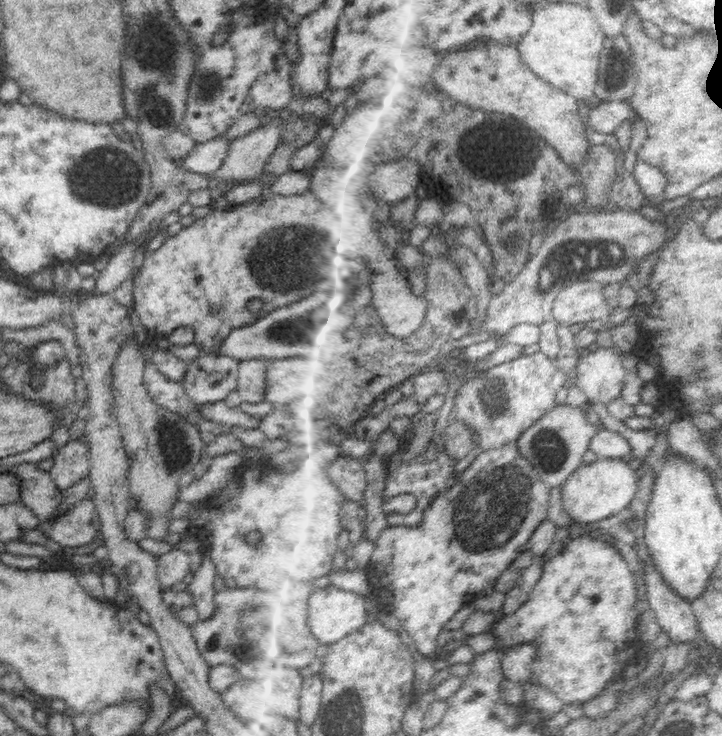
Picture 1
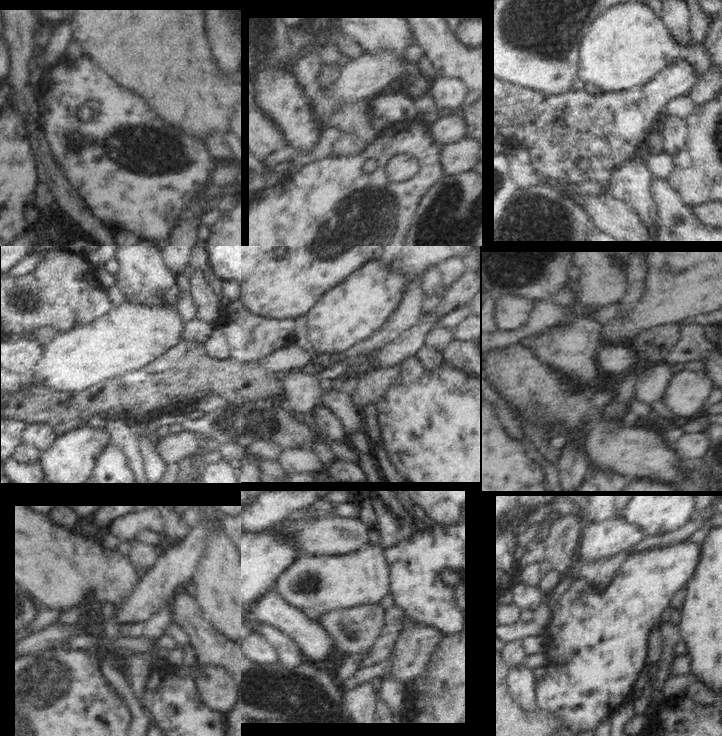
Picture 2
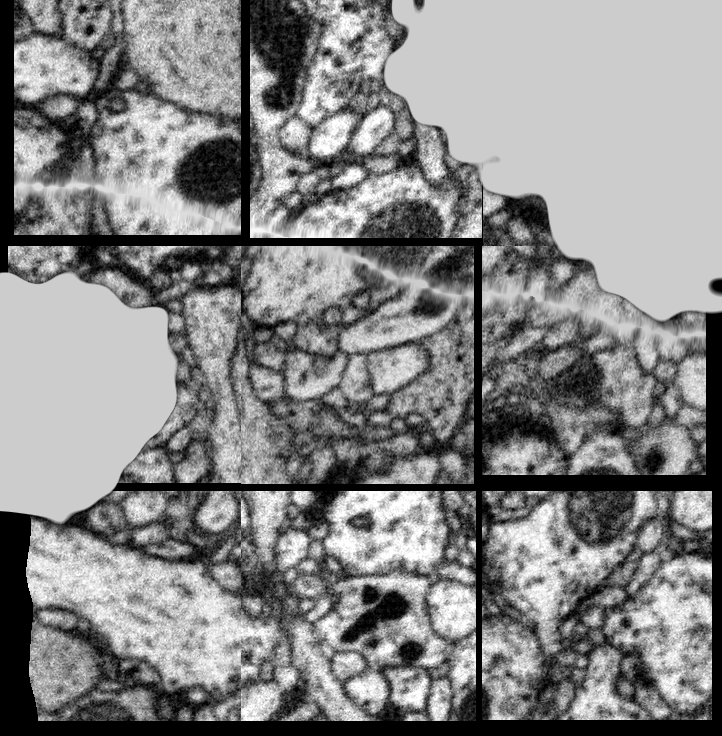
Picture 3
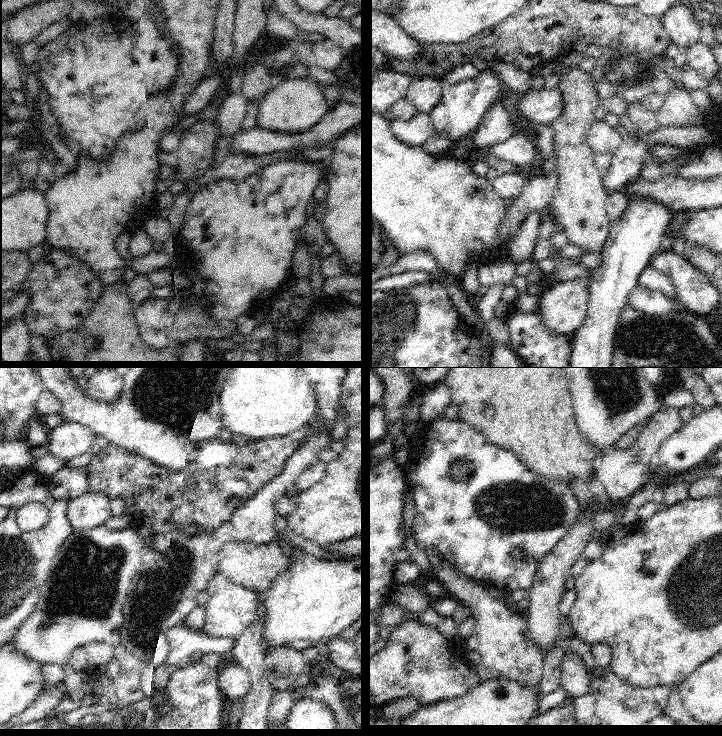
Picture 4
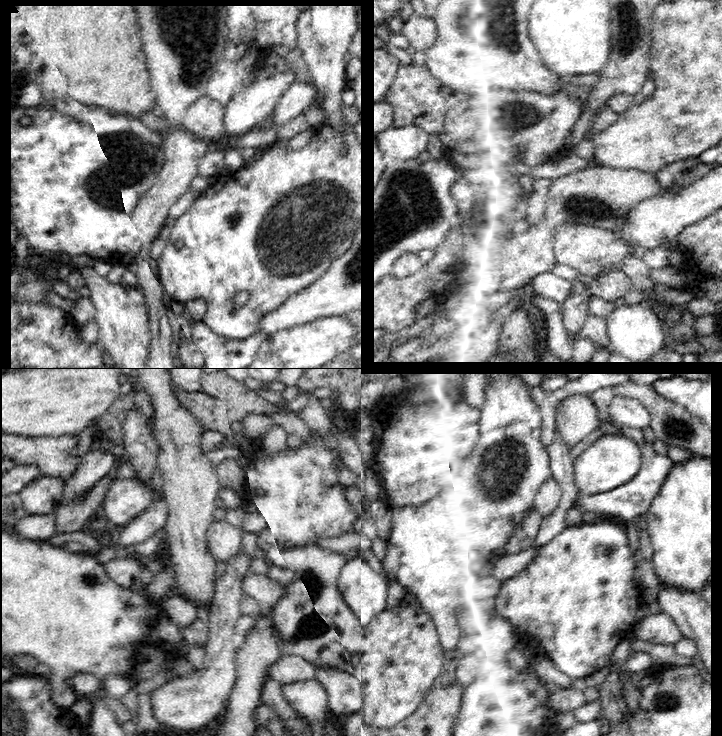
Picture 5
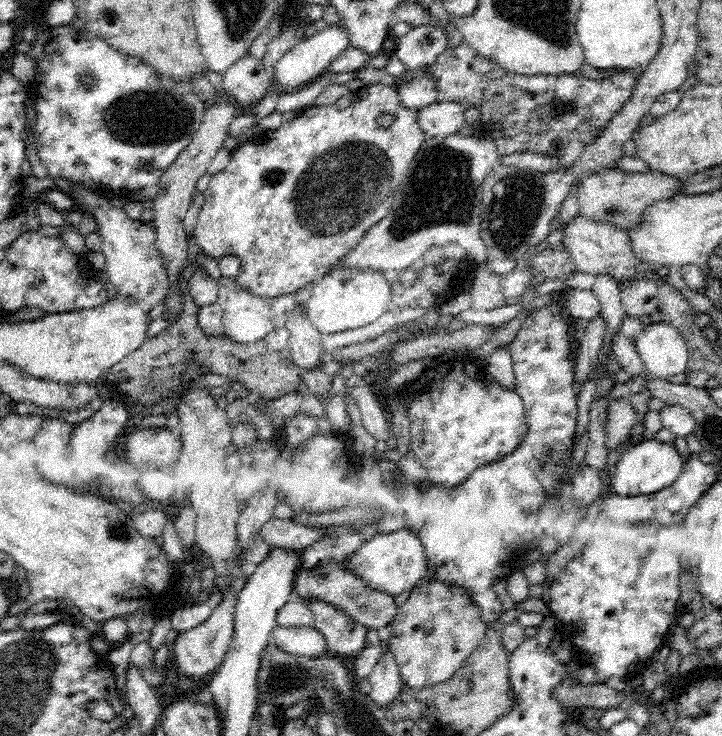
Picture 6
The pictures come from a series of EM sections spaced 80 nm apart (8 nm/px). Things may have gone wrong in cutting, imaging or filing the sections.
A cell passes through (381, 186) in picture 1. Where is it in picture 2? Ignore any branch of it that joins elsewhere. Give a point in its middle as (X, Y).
(460, 157)

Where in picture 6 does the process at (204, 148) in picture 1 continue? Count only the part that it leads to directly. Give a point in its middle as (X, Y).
(306, 62)

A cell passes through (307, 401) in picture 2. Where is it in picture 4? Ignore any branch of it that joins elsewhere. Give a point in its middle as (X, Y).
(680, 21)

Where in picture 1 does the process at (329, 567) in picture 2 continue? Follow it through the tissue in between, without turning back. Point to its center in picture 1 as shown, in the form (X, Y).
(333, 615)

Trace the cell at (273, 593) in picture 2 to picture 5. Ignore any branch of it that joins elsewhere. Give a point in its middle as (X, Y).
(345, 693)

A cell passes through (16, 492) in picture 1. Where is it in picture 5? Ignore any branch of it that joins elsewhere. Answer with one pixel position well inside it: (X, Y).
(13, 482)

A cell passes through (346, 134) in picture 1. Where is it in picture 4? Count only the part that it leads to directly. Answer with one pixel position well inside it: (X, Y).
(69, 440)

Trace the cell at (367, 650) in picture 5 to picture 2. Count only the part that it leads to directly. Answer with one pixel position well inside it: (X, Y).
(410, 659)

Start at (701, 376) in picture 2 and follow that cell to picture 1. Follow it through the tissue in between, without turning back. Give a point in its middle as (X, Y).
(599, 374)

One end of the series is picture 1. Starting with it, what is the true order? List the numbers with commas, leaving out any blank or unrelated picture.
1, 3, 5, 6, 4, 2

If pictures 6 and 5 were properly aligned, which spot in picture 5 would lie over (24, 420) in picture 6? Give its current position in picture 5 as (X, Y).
(10, 475)

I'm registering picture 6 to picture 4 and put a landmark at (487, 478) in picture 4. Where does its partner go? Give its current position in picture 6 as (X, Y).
(111, 90)

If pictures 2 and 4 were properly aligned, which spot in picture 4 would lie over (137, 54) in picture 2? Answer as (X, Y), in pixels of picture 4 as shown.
(508, 416)

